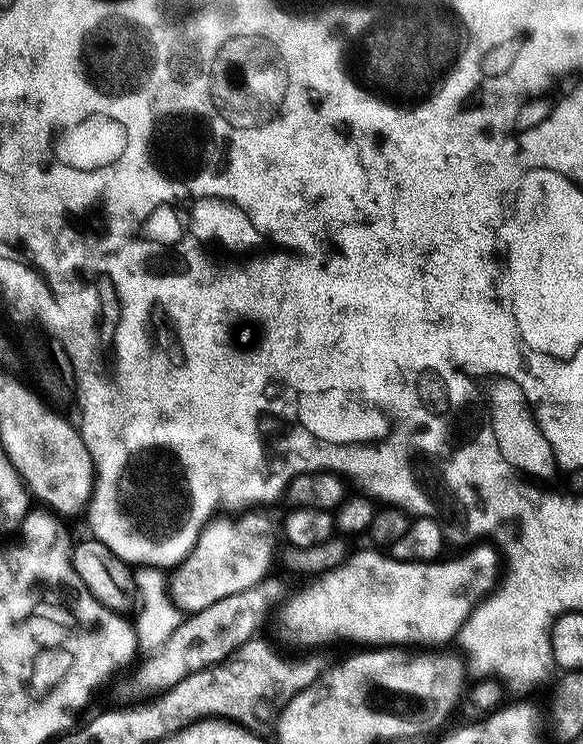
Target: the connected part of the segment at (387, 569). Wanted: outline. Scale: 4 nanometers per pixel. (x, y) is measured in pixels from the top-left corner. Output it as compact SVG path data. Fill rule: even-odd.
M480 542L477 548L472 548L469 552L464 552L461 556L456 556L453 560L441 558L432 560L429 564L413 564L410 560L398 560L391 554L385 554L383 551L376 552L356 552L354 551L345 559L344 563L331 575L325 577L324 581L314 583L308 591L302 596L296 597L292 602L287 603L285 610L288 614L288 624L304 640L309 640L309 645L316 646L316 643L328 642L330 640L340 640L348 638L350 640L370 640L374 646L442 646L446 640L452 636L455 637L464 623L471 618L472 611L476 609L477 604L481 603L493 591L492 587L496 584L496 579L500 576L500 556L491 548L493 545L488 542Z

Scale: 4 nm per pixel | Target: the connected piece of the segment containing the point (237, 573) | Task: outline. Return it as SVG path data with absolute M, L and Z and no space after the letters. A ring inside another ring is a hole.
M244 510L241 512L244 513L237 520L227 520L224 517L227 515L224 514L209 520L207 526L200 532L200 537L192 553L178 565L171 575L171 597L180 612L191 614L198 610L206 610L206 606L214 606L214 602L222 602L222 598L230 598L232 594L238 594L242 590L250 590L250 586L262 582L273 571L272 555L276 552L277 525L276 528L272 525L271 518L264 513L267 511Z

